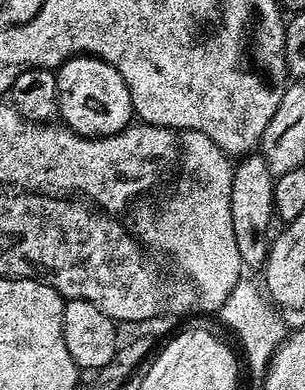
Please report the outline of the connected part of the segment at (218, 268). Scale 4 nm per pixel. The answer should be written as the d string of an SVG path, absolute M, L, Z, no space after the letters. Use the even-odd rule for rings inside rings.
M189 131L181 136L181 164L182 160L183 173L175 184L171 208L145 213L133 232L144 248L168 256L188 276L184 277L197 289L200 305L208 304L219 310L231 292L240 287L239 275L245 272L241 254L237 254L237 238L233 238L233 160L219 149L213 138Z

